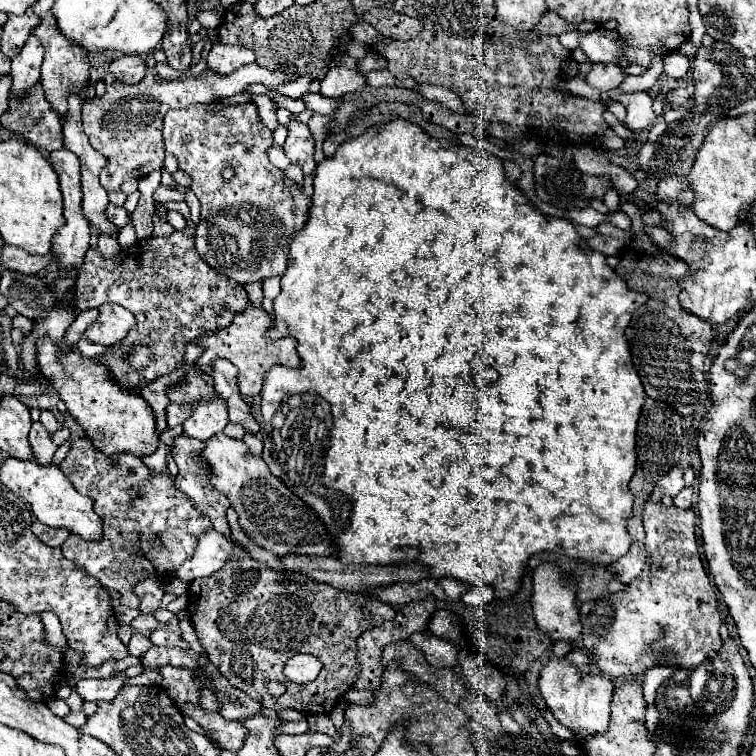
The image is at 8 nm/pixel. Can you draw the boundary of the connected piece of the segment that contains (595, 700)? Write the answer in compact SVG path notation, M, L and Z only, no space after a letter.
M565 656L549 658L547 664L541 668L539 674L539 692L545 698L547 706L551 708L553 716L567 726L569 730L577 732L579 736L587 736L593 732L605 732L609 724L609 702L613 696L615 684L603 674L581 674L577 666L573 666Z

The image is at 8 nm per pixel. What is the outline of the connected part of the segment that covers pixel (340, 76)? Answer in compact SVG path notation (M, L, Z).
M329 68L325 78L321 80L321 96L329 98L341 98L347 92L357 92L365 86L365 78L359 70L347 70L347 68Z

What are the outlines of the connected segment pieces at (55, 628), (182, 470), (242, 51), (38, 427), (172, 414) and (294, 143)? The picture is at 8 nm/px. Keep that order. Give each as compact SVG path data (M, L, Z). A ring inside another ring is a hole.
M41 612L39 614L43 624L45 624L45 640L53 646L59 646L59 648L65 648L67 646L67 640L61 632L61 624L57 620L57 616L53 612Z
M175 436L173 440L173 458L179 466L179 474L175 478L175 484L181 492L185 492L185 496L189 496L189 500L195 504L195 508L199 508L203 514L207 514L213 522L213 528L225 536L229 536L229 524L225 520L225 510L229 508L229 500L211 484L211 470L207 466L207 462L203 460L201 452L205 448L205 440L195 440L189 436Z
M213 42L211 52L207 56L209 68L219 72L219 74L231 74L239 66L251 64L251 62L255 62L255 56L253 56L253 52L249 48L227 46L227 44L221 44L221 42Z
M33 422L33 428L29 432L29 440L33 444L33 452L37 452L37 460L39 464L49 464L53 460L53 454L57 450L57 444L51 438L51 432L47 432L47 428L41 422Z
M171 402L167 406L167 426L173 428L177 424L183 424L185 418L189 416L189 412L191 412L191 406L189 404L173 404Z
M293 114L287 130L289 130L289 134L283 144L287 158L291 160L291 164L299 164L303 168L305 176L313 176L315 174L315 160L313 160L315 140L313 140L307 124L299 122L297 116Z

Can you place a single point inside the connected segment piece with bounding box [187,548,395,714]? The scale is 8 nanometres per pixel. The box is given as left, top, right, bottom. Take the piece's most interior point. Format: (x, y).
(249, 619)

